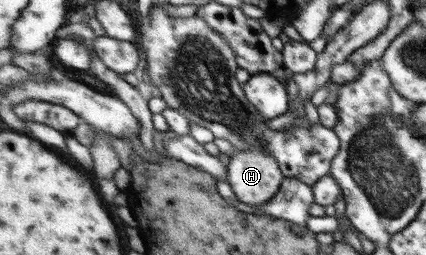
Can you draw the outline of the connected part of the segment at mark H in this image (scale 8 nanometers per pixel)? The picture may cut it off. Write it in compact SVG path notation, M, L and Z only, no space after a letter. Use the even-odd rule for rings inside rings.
M262 148L235 153L226 166L226 181L234 197L254 208L266 204L283 180L276 160Z

